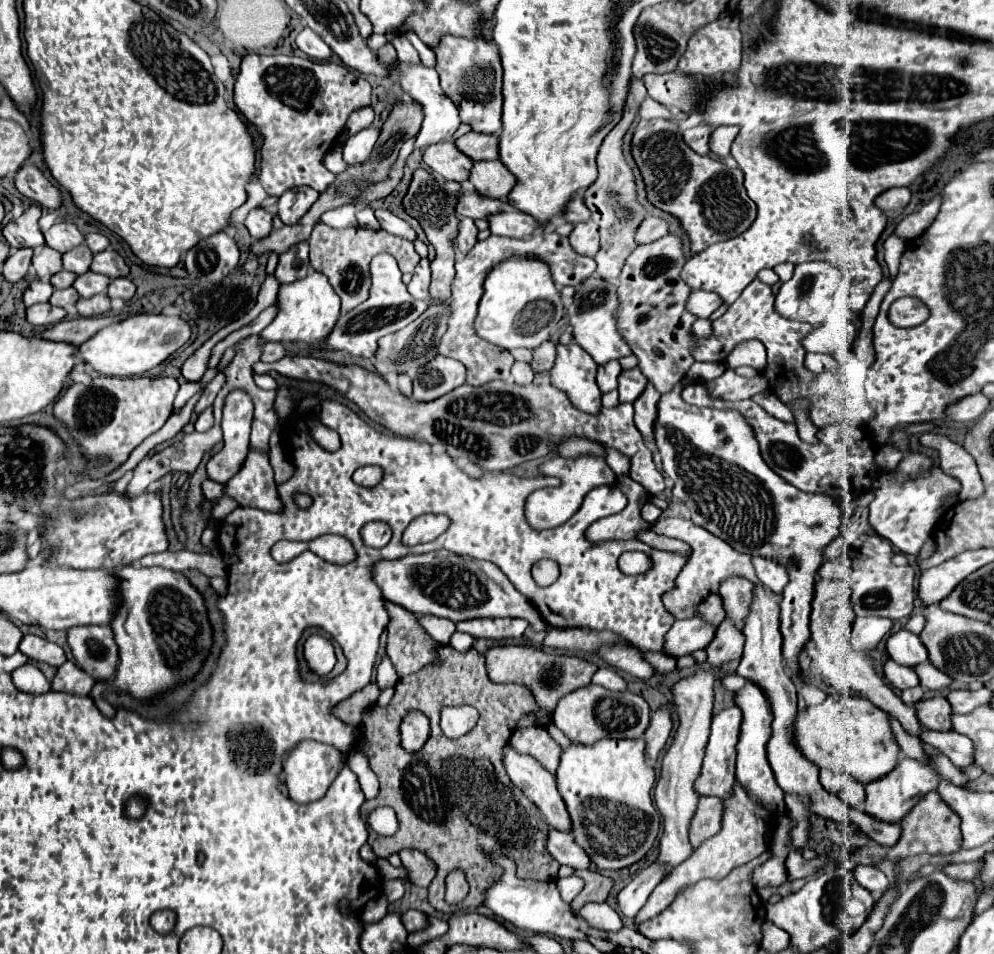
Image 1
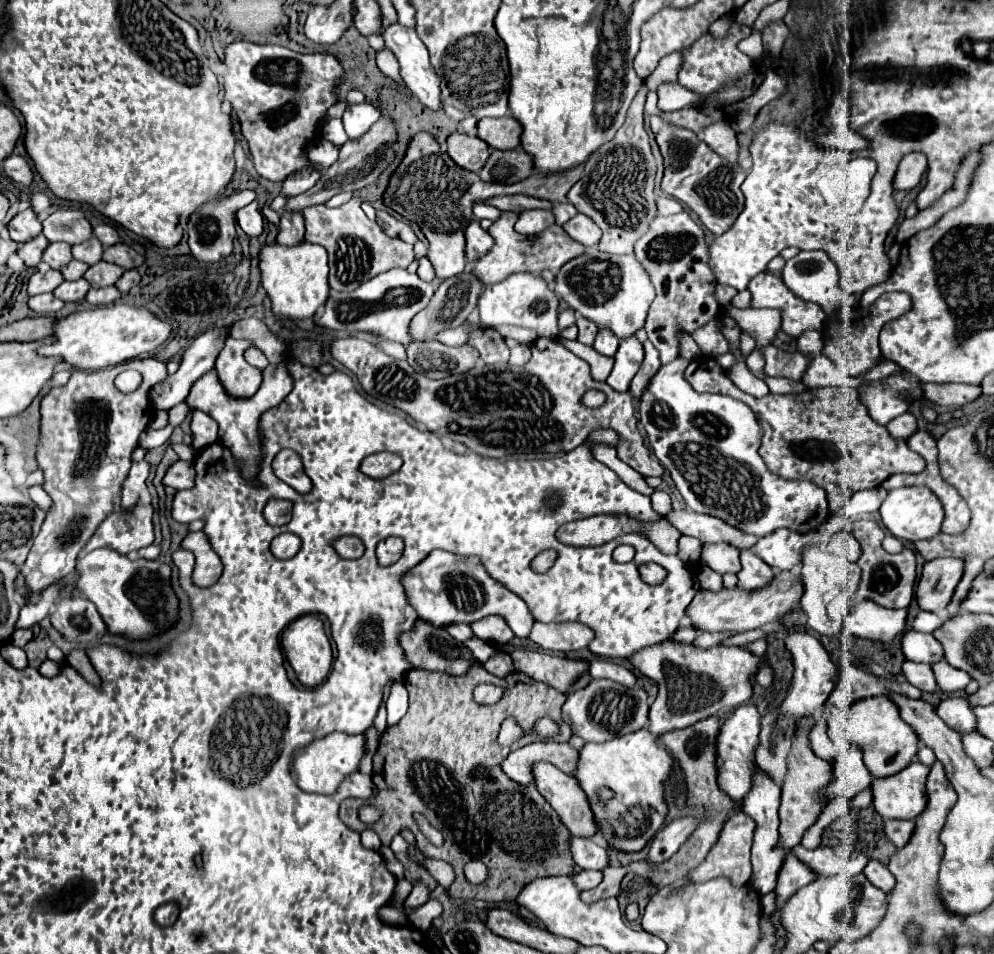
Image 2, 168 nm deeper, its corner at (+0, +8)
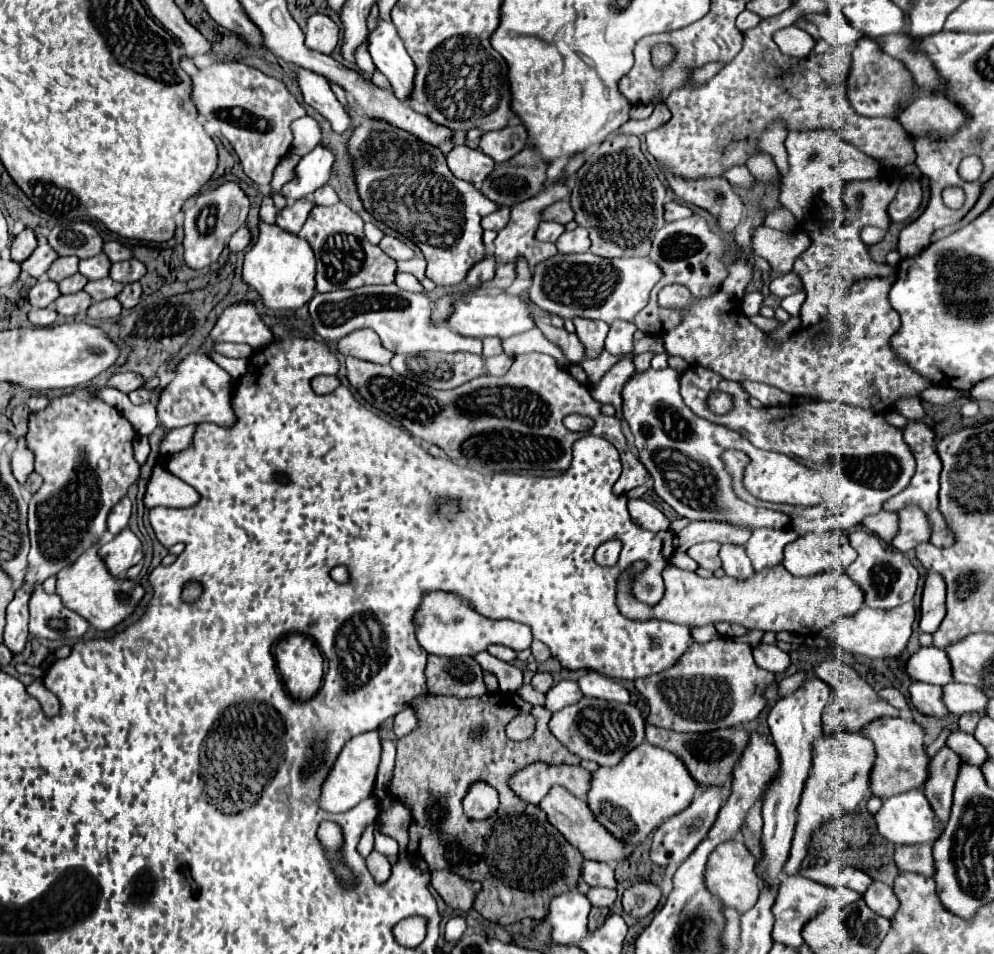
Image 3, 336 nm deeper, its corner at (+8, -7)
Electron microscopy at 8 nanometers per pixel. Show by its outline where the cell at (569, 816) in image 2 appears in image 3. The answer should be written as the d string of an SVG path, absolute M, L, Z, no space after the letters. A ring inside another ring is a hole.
M553 785L549 789L549 793L541 799L539 807L547 813L549 823L573 845L581 851L581 855L585 859L593 859L593 861L605 861L605 863L617 863L619 859L625 857L625 845L615 839L613 835L609 835L609 831L605 831L605 827L601 827L597 823L597 819L593 817L593 813L589 811L587 803L575 795L571 795L565 787L561 785Z

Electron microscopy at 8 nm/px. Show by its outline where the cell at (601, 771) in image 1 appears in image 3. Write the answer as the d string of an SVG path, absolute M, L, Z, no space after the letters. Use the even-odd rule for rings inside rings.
M643 741L639 747L629 751L621 763L613 767L599 767L593 773L587 805L595 819L611 835L615 835L615 839L637 847L665 819L683 811L697 787L699 785L691 779L685 765L673 753Z

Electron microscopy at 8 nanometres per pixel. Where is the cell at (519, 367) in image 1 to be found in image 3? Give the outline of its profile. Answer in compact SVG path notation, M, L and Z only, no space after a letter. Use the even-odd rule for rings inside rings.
M497 355L497 357L489 357L485 361L485 367L487 367L489 375L501 377L501 375L505 375L509 371L511 363L513 363L513 357L509 357L509 355Z

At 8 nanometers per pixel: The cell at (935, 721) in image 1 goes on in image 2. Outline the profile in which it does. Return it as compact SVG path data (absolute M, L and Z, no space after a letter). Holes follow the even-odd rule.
M947 698L947 700L943 700L937 708L937 714L941 716L941 720L945 724L949 724L949 728L953 728L961 734L977 730L977 718L975 718L967 698Z

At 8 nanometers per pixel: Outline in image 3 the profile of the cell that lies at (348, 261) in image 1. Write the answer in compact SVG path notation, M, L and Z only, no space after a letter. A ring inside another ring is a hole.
M337 203L333 207L315 205L299 231L299 237L307 239L317 257L317 293L395 283L397 261L367 241L363 235L363 219L345 203Z

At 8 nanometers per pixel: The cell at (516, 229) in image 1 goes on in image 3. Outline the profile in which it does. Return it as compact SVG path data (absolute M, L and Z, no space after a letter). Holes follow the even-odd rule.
M545 221L545 223L541 223L539 229L537 229L537 239L539 239L539 241L551 241L551 243L555 243L563 231L565 231L563 225L553 223L553 221Z

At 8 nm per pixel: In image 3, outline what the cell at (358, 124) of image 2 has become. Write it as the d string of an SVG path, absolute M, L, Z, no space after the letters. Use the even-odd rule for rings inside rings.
M293 67L293 71L297 73L297 81L299 81L299 87L303 91L303 99L307 101L307 105L319 111L331 123L335 133L343 135L345 131L349 131L353 127L353 119L333 95L329 81L325 81L321 75L307 71L307 69Z

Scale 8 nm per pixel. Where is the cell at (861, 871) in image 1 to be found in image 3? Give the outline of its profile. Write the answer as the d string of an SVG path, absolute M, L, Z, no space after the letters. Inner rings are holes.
M873 881L869 885L869 889L865 891L863 895L865 903L877 913L877 915L883 915L887 919L891 919L899 907L899 899L895 897L893 889L881 881Z

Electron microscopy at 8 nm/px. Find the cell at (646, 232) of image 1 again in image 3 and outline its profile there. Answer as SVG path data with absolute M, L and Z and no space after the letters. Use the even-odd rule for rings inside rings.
M667 201L667 203L665 203L665 221L667 221L667 223L669 223L669 221L677 221L677 219L685 219L685 217L689 217L689 215L693 215L693 213L691 213L691 209L685 207L685 205L679 205L677 201Z

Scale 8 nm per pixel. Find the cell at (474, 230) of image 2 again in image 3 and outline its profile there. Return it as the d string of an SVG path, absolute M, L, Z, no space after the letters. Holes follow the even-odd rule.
M485 257L485 259L477 261L477 263L469 269L465 281L467 281L471 287L477 287L477 285L481 285L483 281L487 281L487 279L493 277L495 267L497 267L495 259L493 259L493 257Z

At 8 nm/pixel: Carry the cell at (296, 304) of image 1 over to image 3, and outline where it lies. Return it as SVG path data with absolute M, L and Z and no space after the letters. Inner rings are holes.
M259 223L259 239L247 251L243 261L243 281L253 287L267 309L295 311L307 305L315 295L315 255L309 243L297 235L281 231L277 225Z

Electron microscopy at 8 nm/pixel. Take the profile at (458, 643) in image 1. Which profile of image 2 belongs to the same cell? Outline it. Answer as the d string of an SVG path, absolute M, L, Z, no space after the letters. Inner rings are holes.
M473 638L473 640L467 640L465 642L465 646L469 646L471 648L471 652L481 660L481 662L485 662L485 660L489 660L491 656L495 656L497 652L499 652L499 648L495 648L495 646L491 646L491 644L487 644L487 642L483 642L481 638Z

